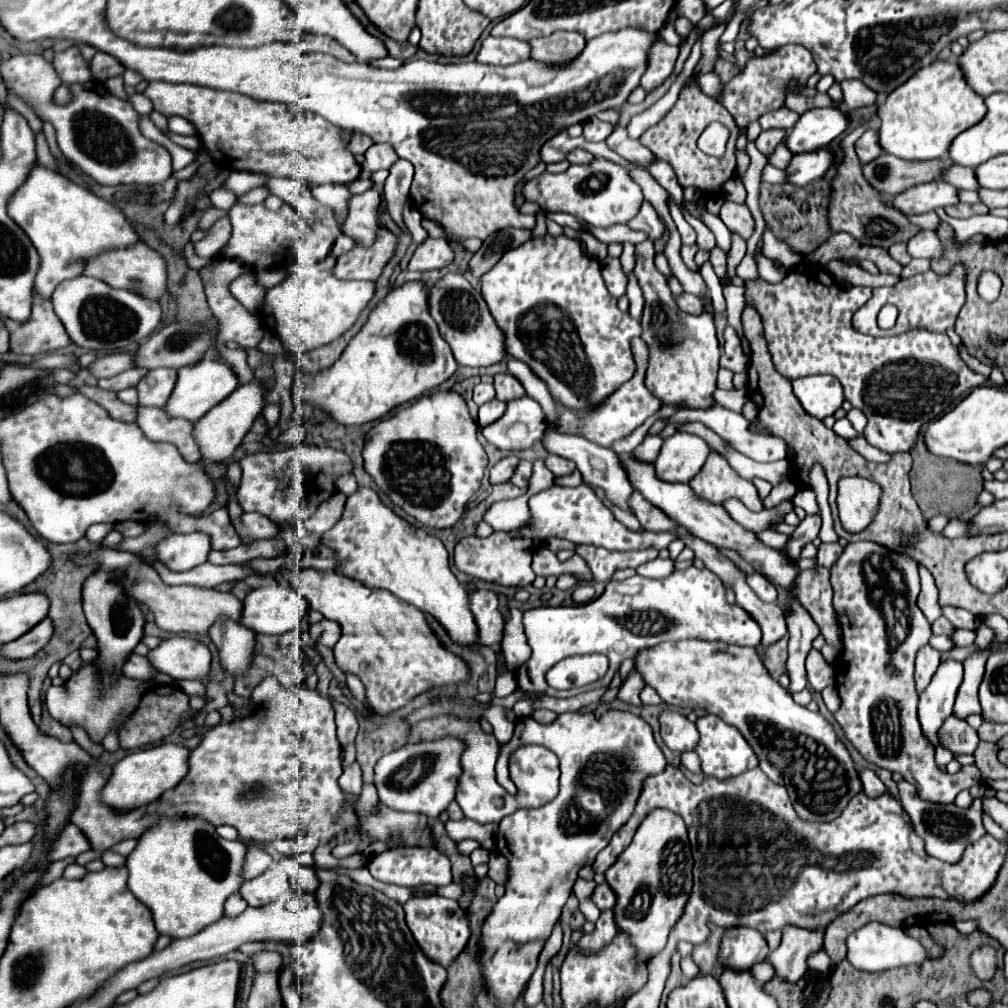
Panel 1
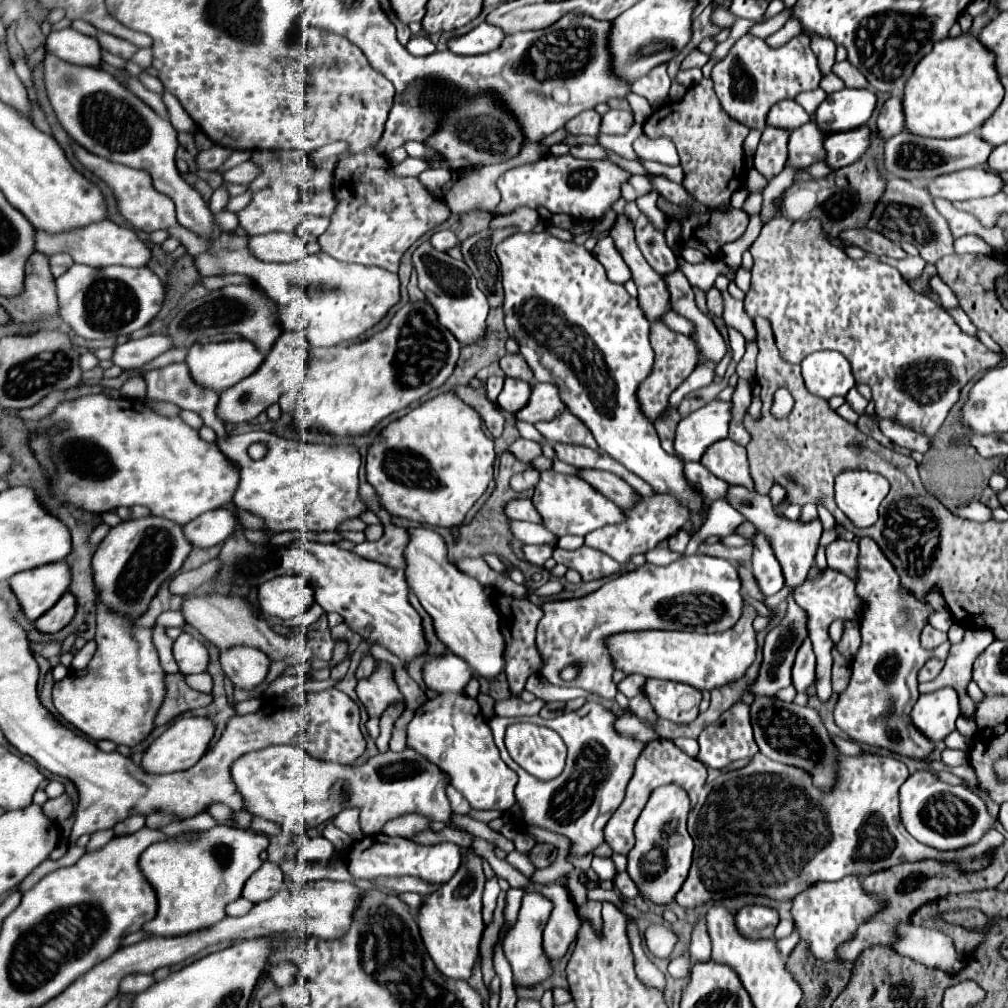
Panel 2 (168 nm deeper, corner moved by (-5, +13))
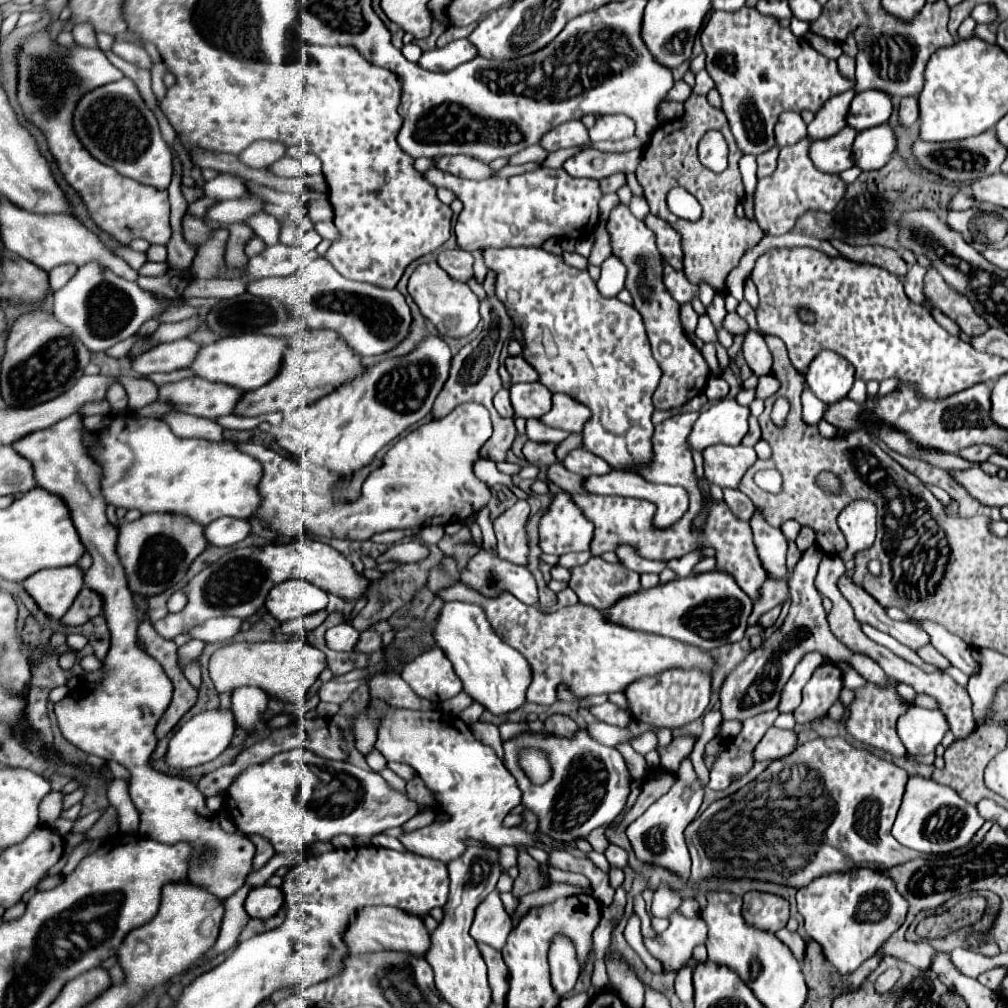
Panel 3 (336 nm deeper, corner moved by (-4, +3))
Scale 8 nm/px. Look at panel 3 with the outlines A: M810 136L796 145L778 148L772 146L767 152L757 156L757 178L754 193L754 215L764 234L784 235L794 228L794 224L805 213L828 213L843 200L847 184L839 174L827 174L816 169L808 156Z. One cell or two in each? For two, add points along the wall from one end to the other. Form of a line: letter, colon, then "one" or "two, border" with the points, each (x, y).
A: two, border (780, 148), (774, 171), (759, 180)

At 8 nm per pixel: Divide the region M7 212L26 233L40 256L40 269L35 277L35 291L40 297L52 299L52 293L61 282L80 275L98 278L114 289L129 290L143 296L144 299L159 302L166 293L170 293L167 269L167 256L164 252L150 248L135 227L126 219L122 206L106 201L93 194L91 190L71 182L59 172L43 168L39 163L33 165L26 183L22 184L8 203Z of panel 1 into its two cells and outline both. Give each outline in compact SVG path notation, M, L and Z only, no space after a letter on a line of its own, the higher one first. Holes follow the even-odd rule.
M39 163L33 165L26 183L10 199L7 212L38 251L41 262L35 277L35 291L45 299L52 299L52 293L64 280L83 275L90 260L104 252L131 248L142 242L135 227L126 219L122 206L106 201Z
M144 241L134 244L131 248L122 248L115 251L104 252L87 263L83 276L89 276L102 280L114 289L129 290L143 296L144 299L159 302L166 293L170 293L167 269L167 256L164 252L150 248Z

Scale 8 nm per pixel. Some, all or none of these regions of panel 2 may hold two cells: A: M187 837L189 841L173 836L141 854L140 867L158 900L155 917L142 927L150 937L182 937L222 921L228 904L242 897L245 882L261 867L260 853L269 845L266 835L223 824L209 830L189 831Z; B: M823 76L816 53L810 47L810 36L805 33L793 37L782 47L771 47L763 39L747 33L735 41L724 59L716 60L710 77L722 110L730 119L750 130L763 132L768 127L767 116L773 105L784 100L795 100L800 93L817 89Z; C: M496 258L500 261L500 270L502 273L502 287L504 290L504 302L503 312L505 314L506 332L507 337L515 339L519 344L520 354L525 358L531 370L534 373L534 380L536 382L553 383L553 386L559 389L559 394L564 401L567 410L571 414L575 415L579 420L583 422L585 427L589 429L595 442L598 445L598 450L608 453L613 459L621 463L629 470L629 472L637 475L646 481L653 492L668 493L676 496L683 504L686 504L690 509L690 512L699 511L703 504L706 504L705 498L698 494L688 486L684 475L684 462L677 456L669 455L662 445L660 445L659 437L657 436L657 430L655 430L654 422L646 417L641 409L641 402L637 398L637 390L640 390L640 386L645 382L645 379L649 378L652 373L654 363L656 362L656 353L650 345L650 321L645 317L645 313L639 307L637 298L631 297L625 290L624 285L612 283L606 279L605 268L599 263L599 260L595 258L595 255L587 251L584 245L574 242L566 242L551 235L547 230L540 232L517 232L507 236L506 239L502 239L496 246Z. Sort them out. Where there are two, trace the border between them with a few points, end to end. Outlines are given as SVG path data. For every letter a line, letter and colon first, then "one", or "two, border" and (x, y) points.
A: one
B: one
C: one

